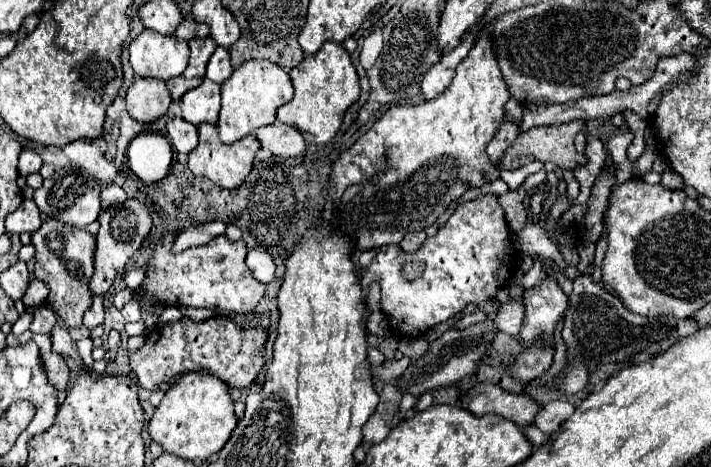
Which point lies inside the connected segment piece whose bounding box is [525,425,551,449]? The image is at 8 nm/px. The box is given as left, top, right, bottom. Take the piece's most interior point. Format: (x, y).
(534, 434)

